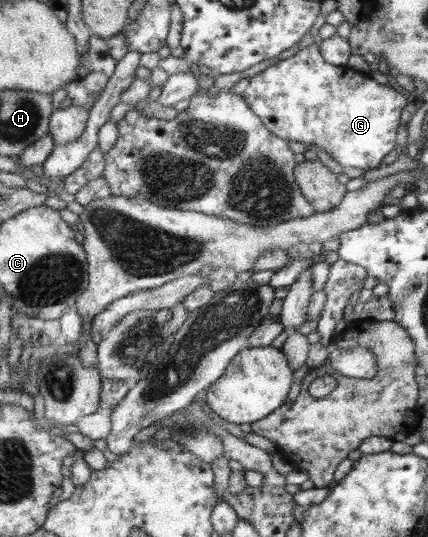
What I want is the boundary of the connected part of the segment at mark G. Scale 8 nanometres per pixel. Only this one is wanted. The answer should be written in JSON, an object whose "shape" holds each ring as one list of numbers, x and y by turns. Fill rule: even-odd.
{"shape":[[312,43,293,56,277,61,264,71,254,75,241,94,248,106,260,117,266,128,284,140,296,140,304,145,313,144,317,150,325,150,343,167,370,170,378,168,382,159,398,149,396,134,405,119,406,96,387,84,380,84,370,75,355,71,347,65,336,66,324,60,319,46]]}

